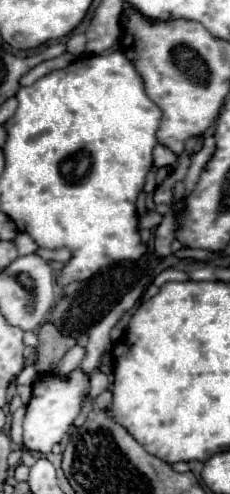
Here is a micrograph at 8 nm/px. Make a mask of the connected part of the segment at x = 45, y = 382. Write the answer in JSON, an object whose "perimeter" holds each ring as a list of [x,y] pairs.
{"perimeter":[[[76,370],[68,378],[68,382],[62,382],[58,376],[40,378],[32,386],[32,400],[26,406],[26,418],[24,418],[24,446],[30,452],[48,454],[54,444],[62,440],[62,436],[72,426],[76,414],[80,412],[80,398],[88,390],[88,378]]]}

